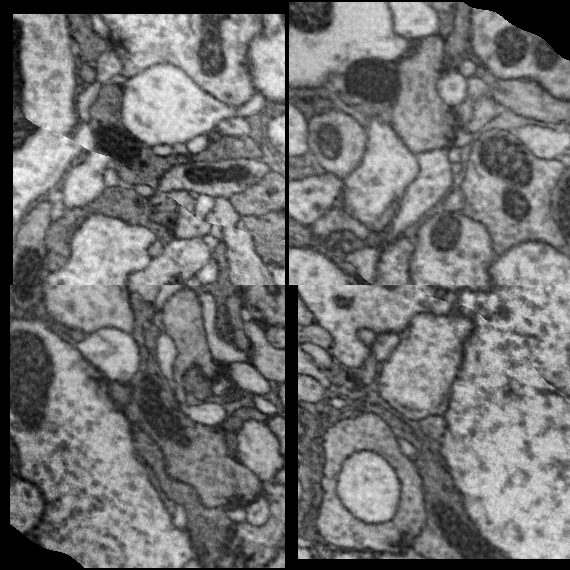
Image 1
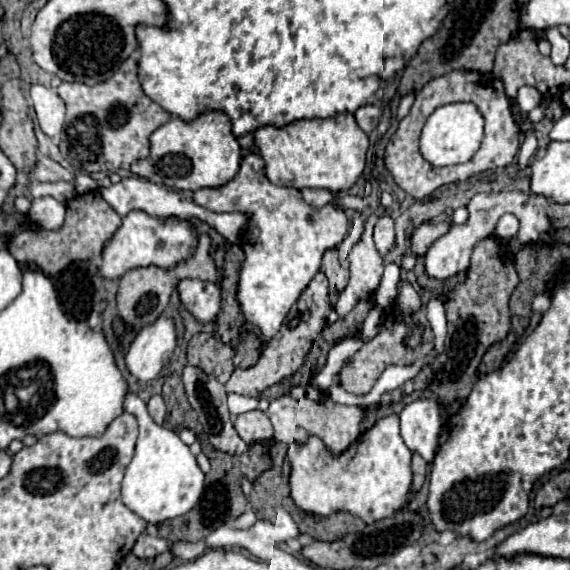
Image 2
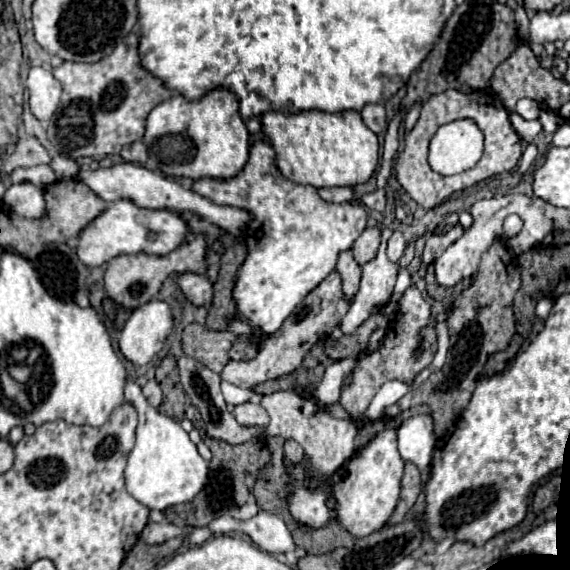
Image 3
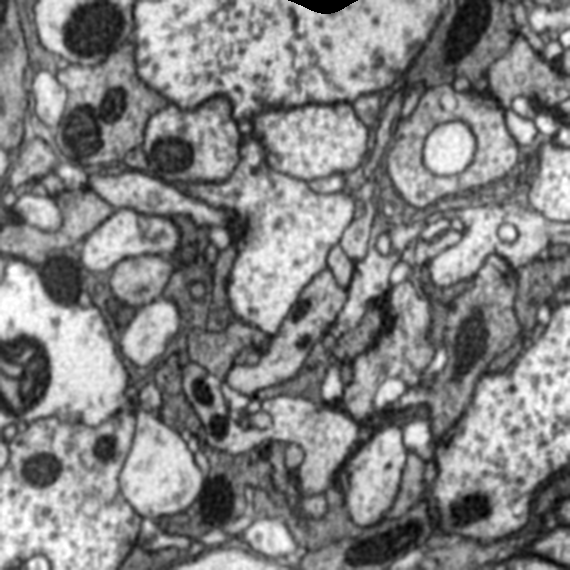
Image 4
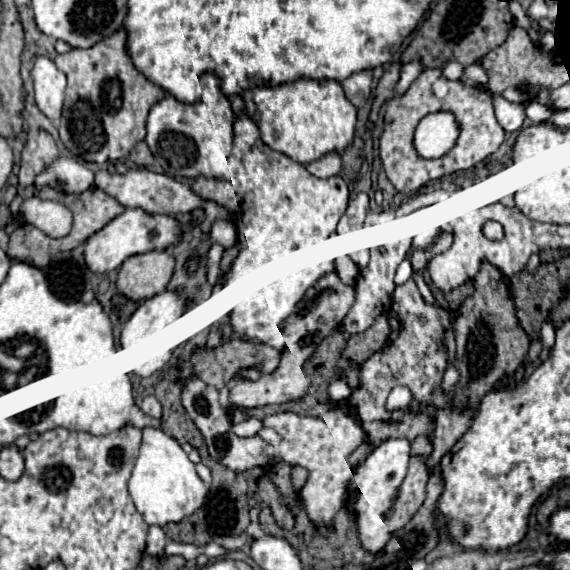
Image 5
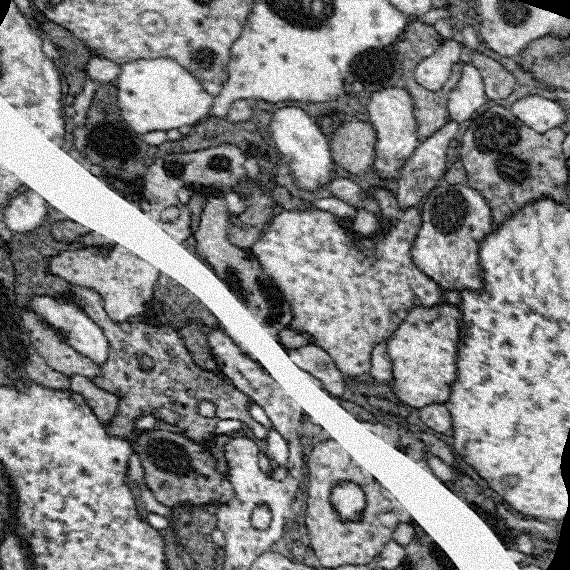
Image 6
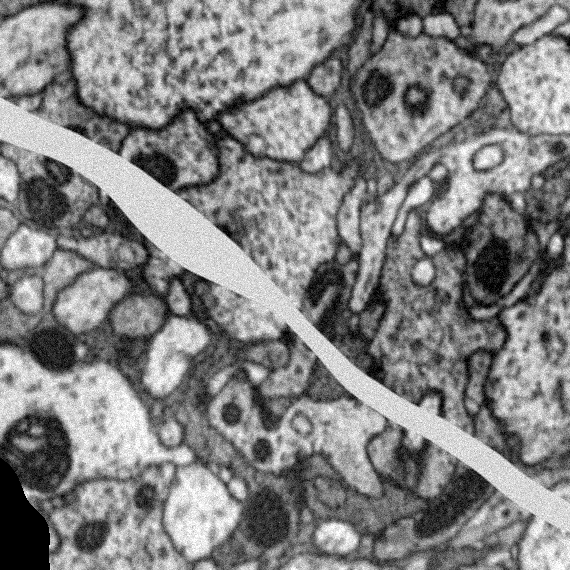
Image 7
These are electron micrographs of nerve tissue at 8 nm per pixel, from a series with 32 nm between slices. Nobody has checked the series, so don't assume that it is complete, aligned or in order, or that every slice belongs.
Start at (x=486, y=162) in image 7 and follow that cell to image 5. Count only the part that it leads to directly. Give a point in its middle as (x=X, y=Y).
(x=492, y=230)

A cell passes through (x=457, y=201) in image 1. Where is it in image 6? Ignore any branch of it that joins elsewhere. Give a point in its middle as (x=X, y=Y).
(x=455, y=173)

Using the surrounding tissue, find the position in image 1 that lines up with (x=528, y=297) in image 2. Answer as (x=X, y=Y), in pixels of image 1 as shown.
(x=188, y=506)

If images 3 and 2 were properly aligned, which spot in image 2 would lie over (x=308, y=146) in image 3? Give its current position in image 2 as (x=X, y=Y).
(x=296, y=152)

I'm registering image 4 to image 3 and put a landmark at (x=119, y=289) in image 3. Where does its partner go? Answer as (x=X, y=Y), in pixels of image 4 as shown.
(x=122, y=292)

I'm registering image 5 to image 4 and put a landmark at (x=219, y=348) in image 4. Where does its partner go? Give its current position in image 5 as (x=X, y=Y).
(x=219, y=363)

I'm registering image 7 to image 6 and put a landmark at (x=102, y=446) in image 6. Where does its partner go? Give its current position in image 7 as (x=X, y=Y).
(x=515, y=335)

